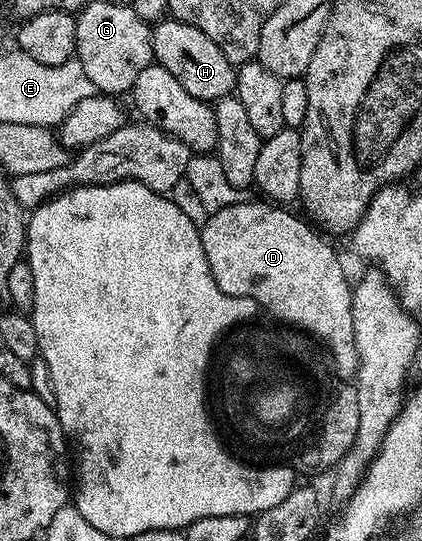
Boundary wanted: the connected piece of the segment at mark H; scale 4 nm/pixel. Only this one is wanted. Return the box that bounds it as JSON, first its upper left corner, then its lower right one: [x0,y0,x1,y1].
[150,17,235,101]

